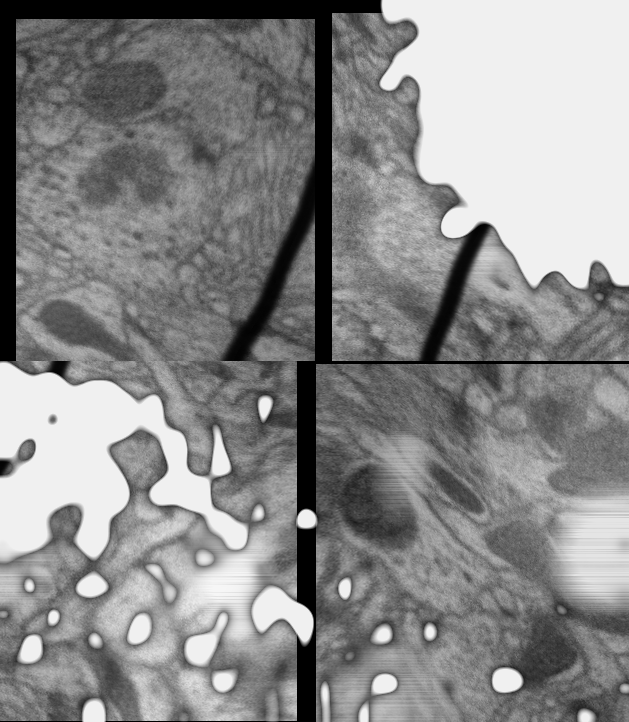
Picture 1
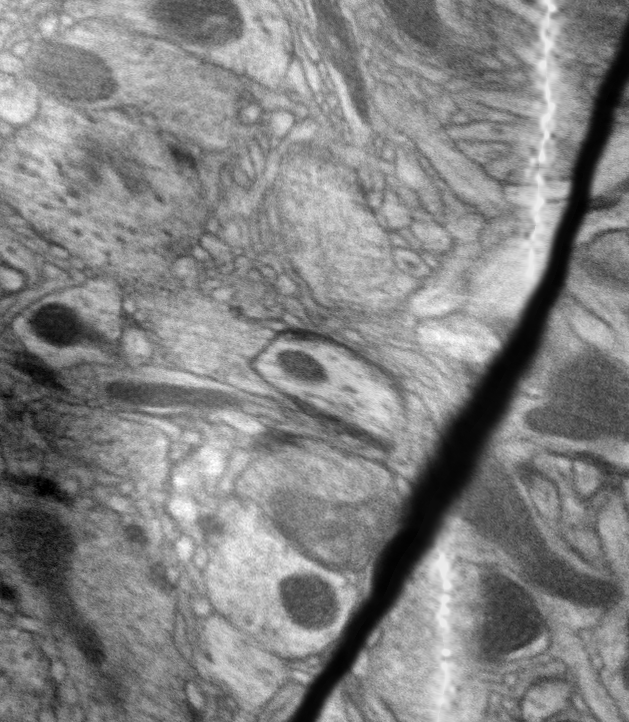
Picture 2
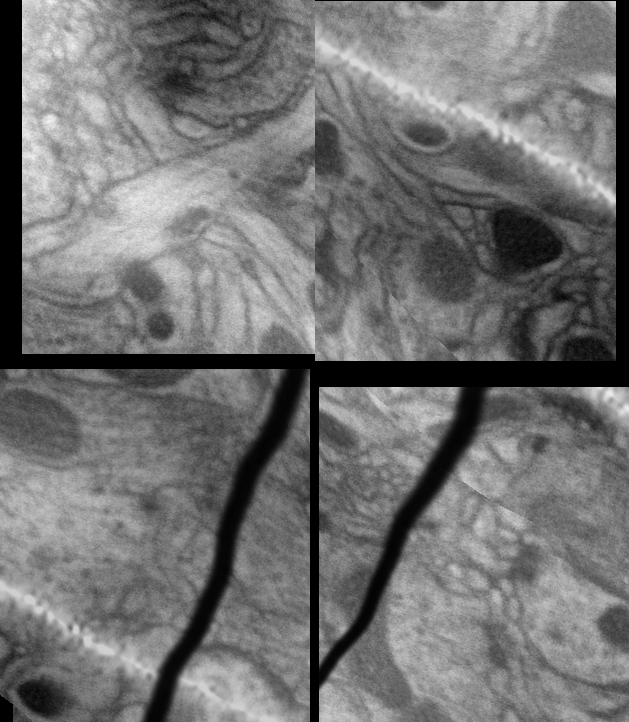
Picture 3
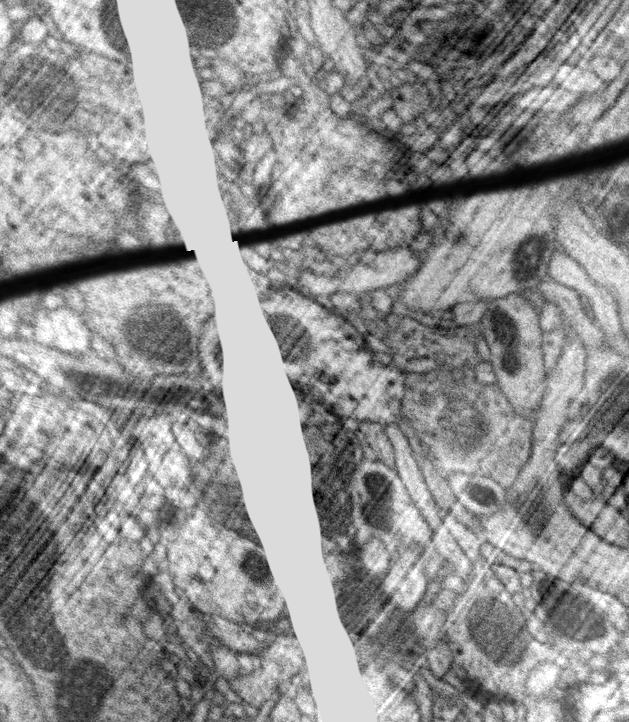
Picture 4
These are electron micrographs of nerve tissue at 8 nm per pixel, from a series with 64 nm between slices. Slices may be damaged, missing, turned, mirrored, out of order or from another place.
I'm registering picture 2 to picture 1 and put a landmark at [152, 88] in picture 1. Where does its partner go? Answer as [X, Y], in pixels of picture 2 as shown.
[102, 80]

